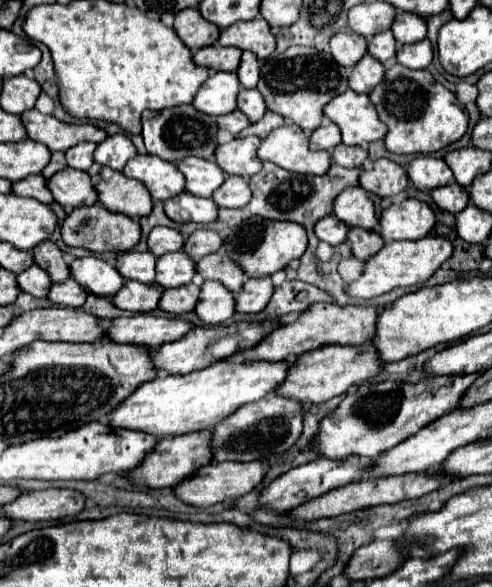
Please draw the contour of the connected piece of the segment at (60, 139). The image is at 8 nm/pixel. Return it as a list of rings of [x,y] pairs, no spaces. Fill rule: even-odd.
[[[27,110],[21,114],[21,120],[27,128],[27,134],[35,142],[43,142],[49,146],[51,152],[55,150],[67,150],[79,142],[95,142],[99,144],[103,138],[95,136],[107,136],[105,130],[93,126],[93,124],[67,124],[57,120],[51,114],[41,114],[39,110]]]

